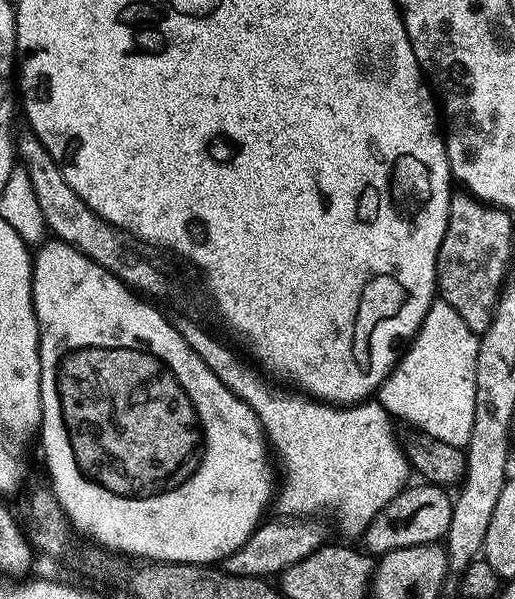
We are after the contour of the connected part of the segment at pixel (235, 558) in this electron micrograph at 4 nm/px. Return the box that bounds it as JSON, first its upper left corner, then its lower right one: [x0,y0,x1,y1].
[224,517,327,579]

